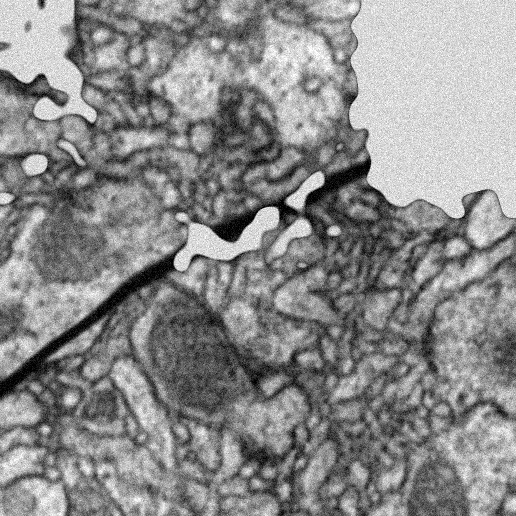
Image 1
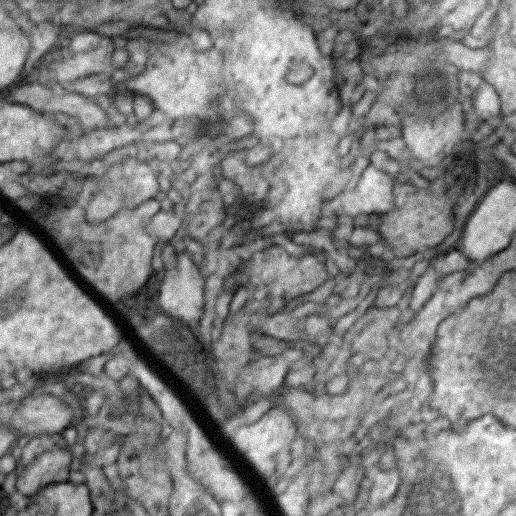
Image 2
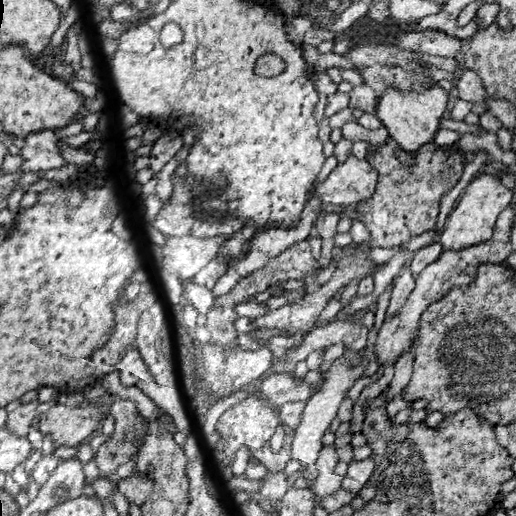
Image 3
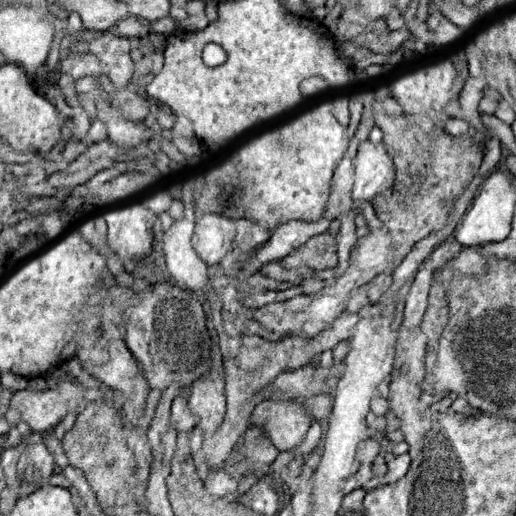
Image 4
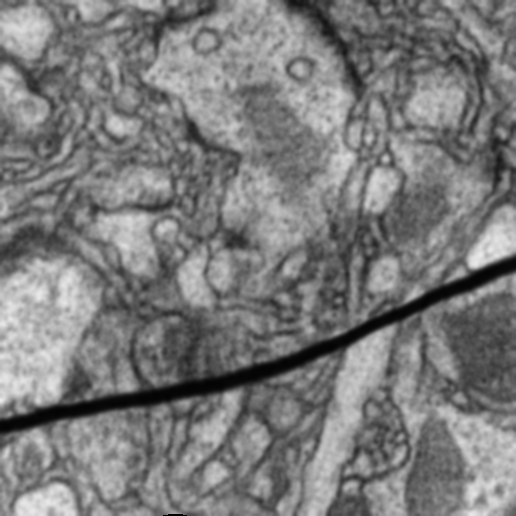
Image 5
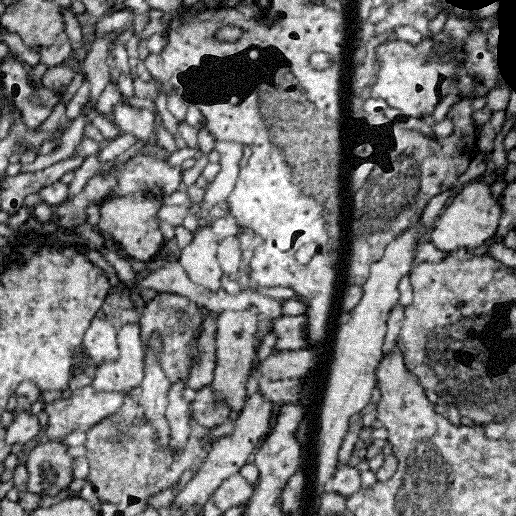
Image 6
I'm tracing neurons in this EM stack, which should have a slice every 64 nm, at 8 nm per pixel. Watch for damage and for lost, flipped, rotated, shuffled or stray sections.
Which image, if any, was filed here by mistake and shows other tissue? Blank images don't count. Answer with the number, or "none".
none

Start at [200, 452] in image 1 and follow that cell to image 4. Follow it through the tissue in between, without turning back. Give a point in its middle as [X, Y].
[208, 400]

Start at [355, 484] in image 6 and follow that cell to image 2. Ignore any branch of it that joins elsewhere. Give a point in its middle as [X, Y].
[325, 503]

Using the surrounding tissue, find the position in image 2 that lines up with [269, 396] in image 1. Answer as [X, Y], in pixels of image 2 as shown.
[254, 420]

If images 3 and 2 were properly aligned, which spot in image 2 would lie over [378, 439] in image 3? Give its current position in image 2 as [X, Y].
[405, 447]

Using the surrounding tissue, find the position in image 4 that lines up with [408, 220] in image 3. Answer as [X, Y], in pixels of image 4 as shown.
[426, 217]

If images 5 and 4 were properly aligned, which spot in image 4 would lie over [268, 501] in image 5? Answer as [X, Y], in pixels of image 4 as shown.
[272, 514]

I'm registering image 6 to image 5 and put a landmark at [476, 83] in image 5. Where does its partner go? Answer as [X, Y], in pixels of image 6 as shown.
[454, 73]

